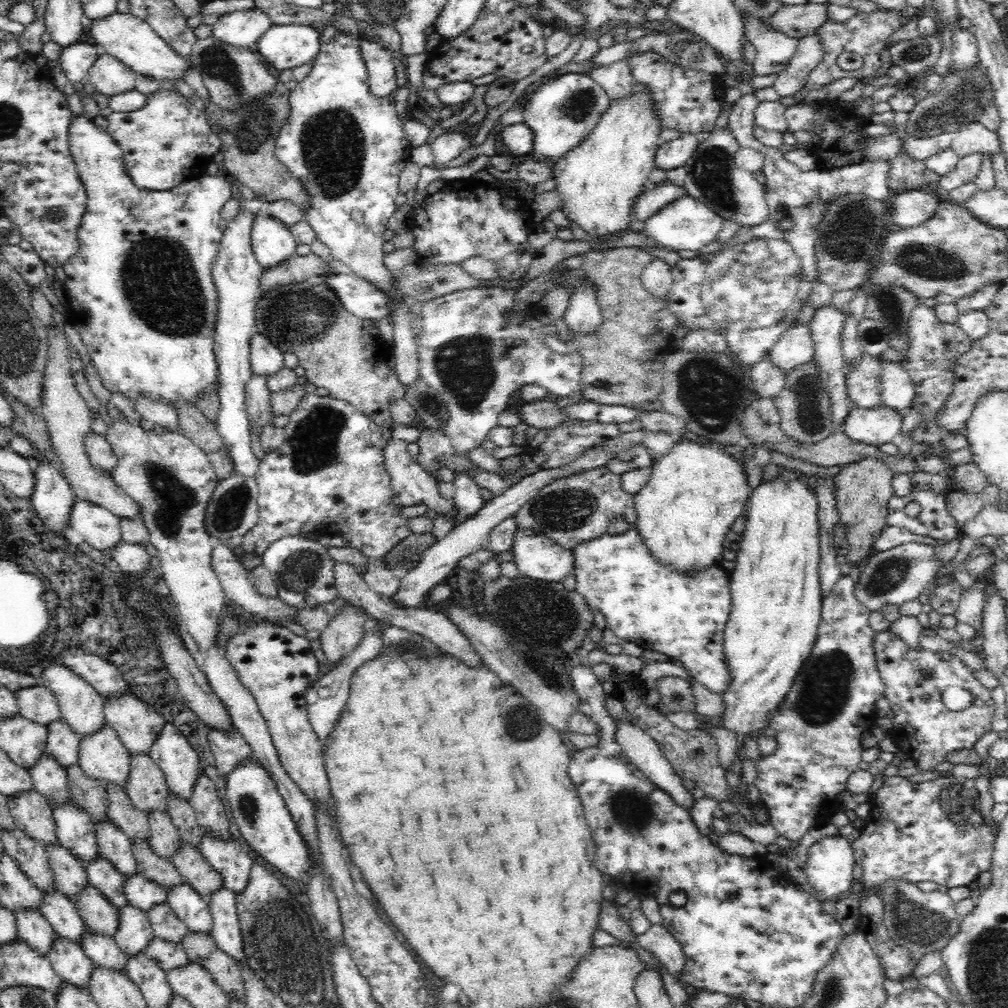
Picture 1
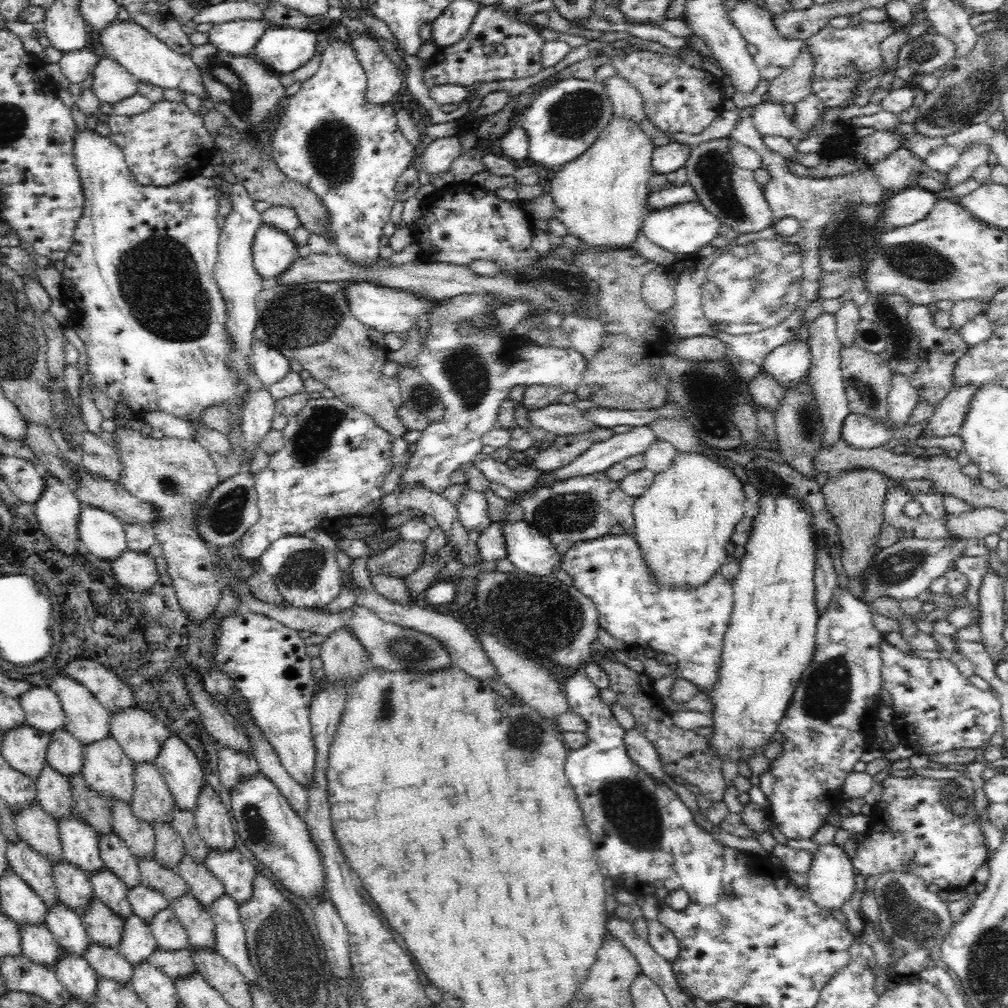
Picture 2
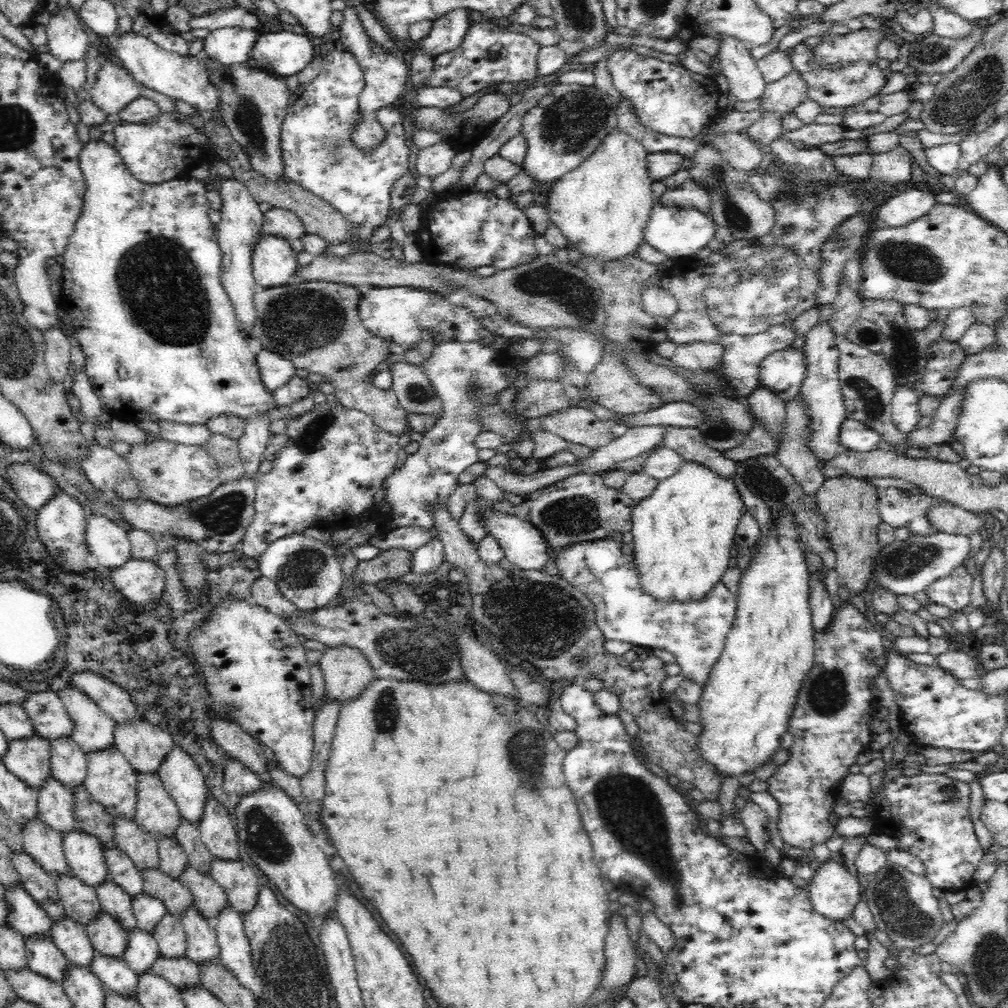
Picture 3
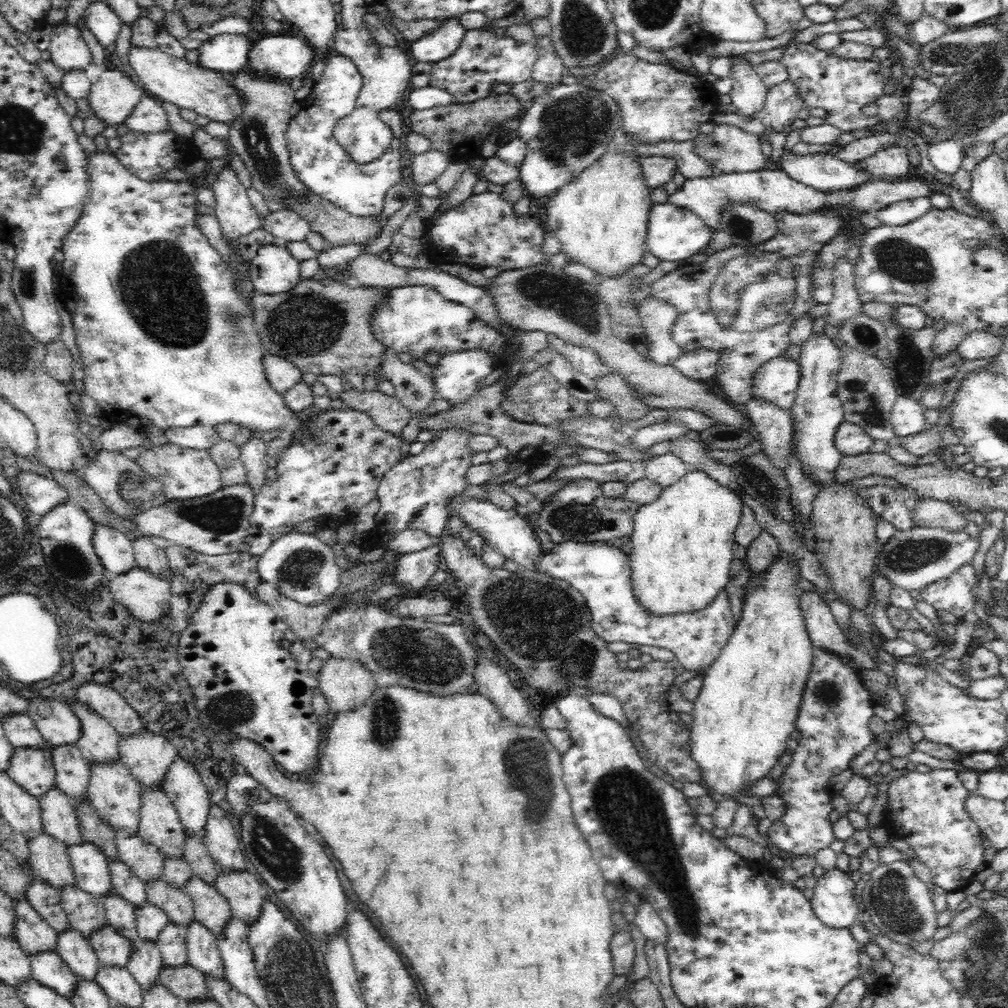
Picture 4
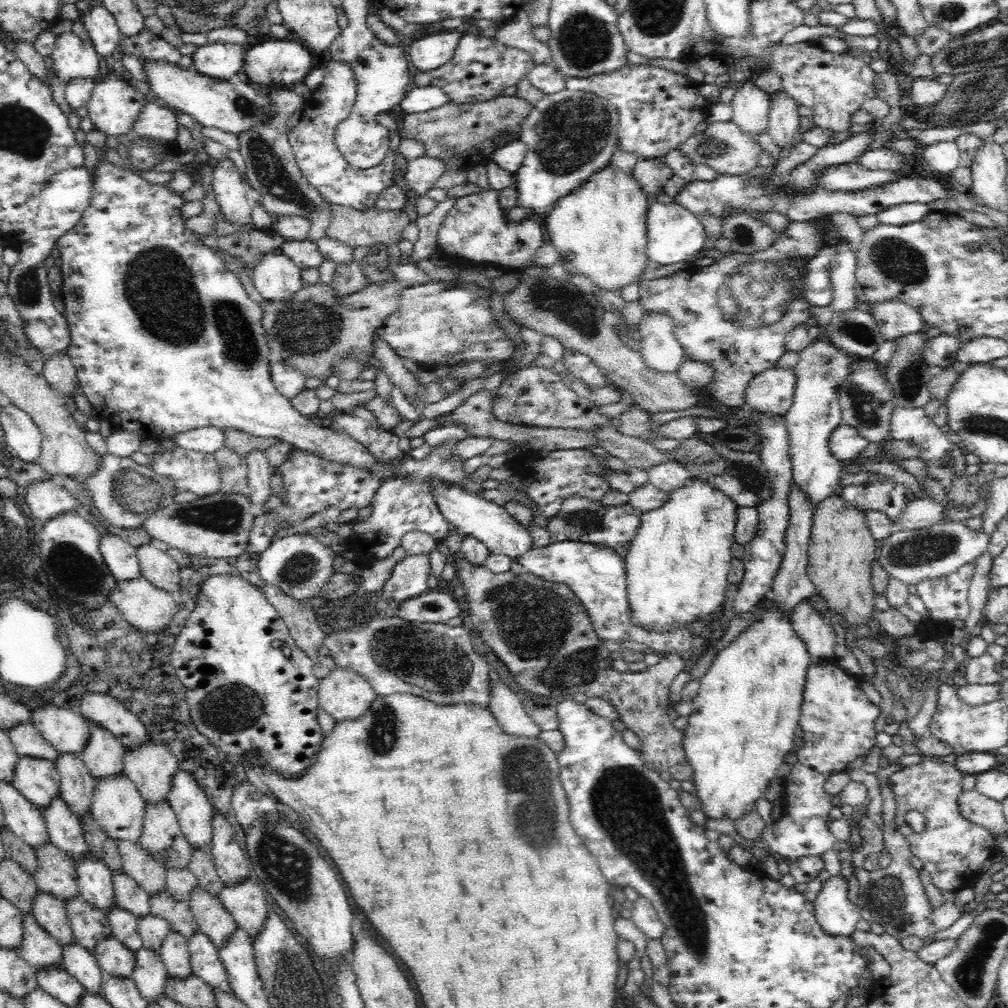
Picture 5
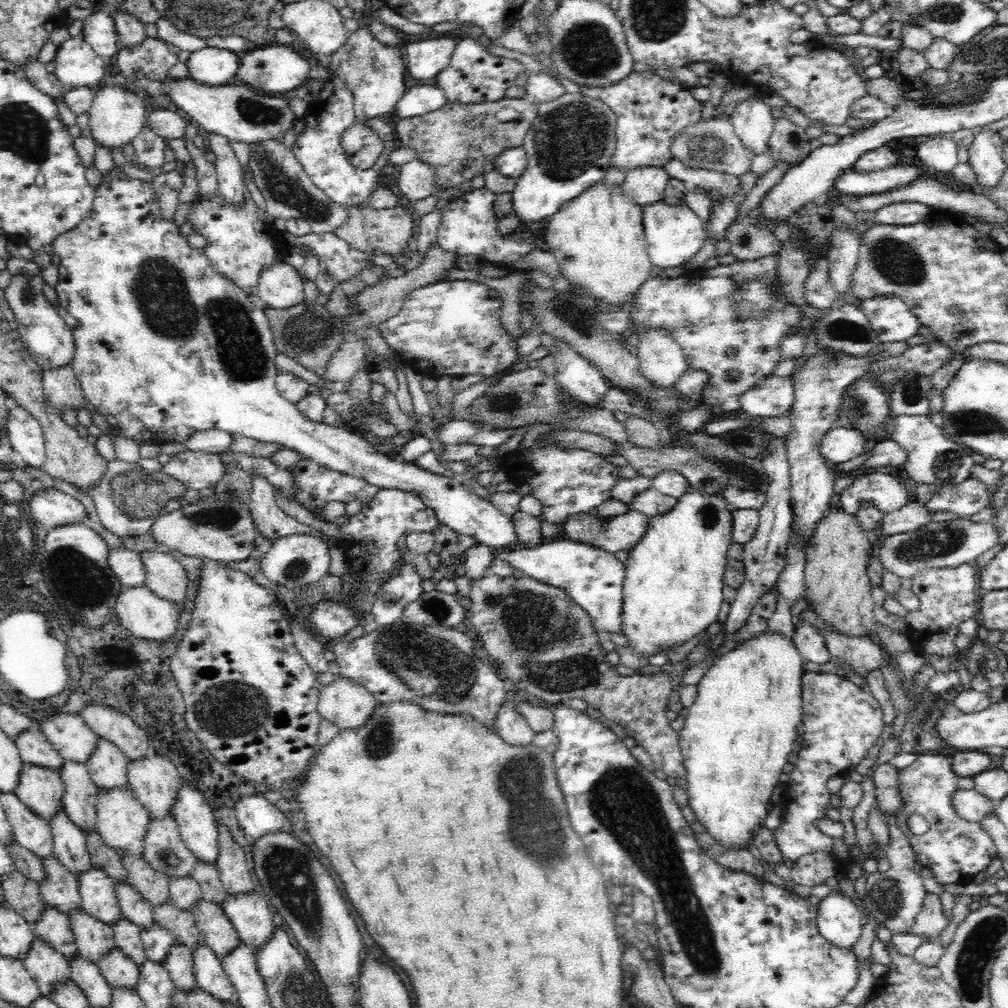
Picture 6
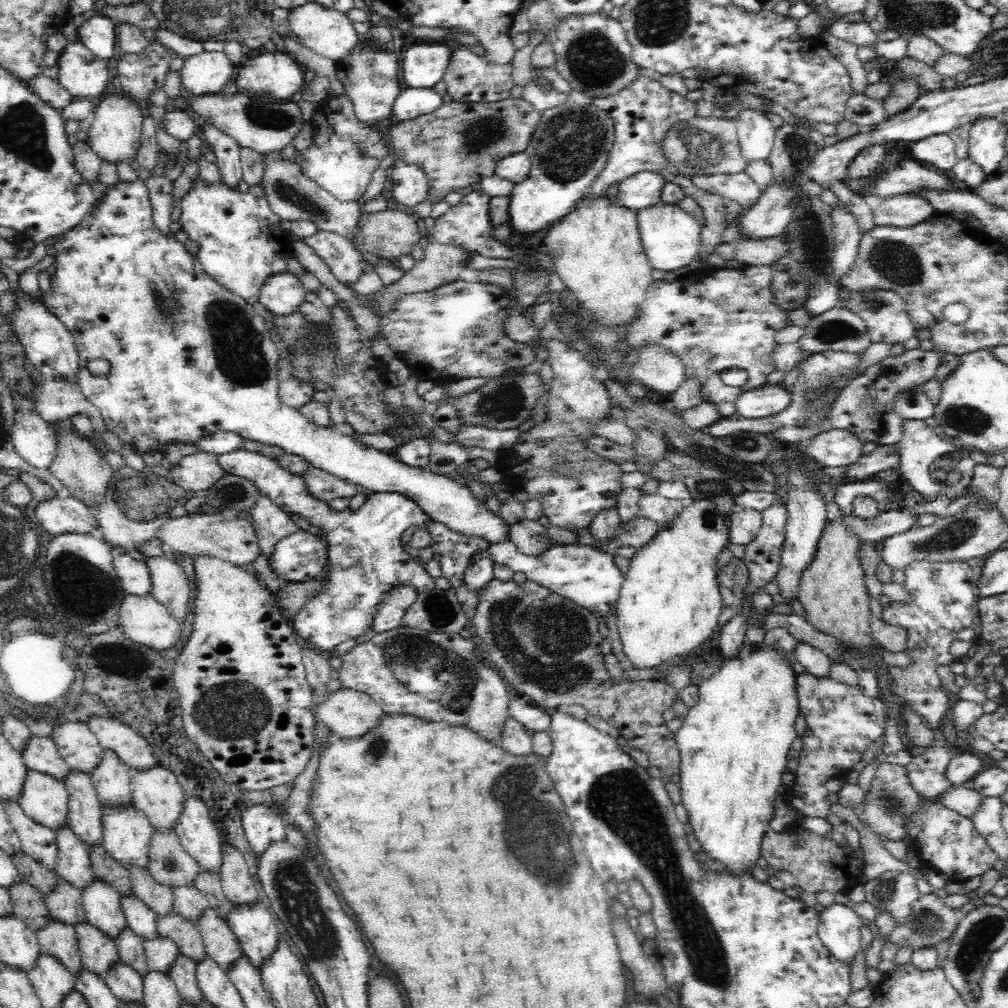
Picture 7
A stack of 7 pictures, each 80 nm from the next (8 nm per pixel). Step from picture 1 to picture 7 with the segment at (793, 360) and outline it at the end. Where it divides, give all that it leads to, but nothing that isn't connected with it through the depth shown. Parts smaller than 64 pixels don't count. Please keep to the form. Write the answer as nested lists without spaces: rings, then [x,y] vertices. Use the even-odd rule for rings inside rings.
[[[766,383],[743,392],[736,400],[735,416],[742,419],[766,419],[788,406],[791,391],[781,383]]]

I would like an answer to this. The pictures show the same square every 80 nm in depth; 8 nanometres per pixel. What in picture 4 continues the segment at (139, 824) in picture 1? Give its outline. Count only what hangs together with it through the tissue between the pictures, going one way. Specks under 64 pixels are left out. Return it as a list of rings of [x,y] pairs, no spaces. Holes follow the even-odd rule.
[[[115,830],[115,843],[118,858],[124,861],[140,877],[144,884],[162,877],[163,858],[158,847],[144,841],[138,834],[128,834],[128,831]]]

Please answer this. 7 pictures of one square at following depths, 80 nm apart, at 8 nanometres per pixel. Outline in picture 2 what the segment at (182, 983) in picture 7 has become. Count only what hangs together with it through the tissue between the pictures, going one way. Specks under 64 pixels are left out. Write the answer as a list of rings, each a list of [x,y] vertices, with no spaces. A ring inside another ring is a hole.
[[[171,907],[158,911],[149,926],[157,947],[172,951],[189,948],[189,935]]]

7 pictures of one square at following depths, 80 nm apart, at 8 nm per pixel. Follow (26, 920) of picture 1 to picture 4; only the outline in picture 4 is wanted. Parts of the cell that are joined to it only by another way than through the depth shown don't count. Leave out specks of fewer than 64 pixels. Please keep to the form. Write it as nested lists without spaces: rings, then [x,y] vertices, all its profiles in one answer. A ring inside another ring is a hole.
[[[42,952],[30,956],[29,960],[33,979],[70,1000],[78,977],[57,952]]]

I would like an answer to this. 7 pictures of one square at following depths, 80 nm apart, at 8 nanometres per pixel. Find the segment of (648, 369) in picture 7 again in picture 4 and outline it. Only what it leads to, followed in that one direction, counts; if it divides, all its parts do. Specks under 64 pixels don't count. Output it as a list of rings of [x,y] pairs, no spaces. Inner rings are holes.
[[[646,297],[639,306],[640,319],[647,336],[648,360],[660,365],[672,365],[682,349],[673,341],[672,325],[676,322],[676,307]]]

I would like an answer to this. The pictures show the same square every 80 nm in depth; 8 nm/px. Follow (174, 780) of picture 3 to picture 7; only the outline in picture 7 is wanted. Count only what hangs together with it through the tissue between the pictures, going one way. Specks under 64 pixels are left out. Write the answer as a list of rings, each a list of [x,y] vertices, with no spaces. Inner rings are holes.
[[[187,796],[183,805],[182,816],[174,828],[181,846],[200,868],[218,873],[223,863],[223,840],[212,821],[208,805],[198,798]]]

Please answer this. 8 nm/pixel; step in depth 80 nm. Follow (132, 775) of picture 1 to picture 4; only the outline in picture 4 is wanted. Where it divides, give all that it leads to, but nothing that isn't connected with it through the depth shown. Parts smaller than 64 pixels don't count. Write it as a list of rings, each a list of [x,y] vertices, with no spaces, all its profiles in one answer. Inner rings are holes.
[[[141,787],[141,790],[140,820],[136,834],[144,841],[158,847],[162,858],[183,857],[185,830],[174,803],[162,789],[150,791]]]

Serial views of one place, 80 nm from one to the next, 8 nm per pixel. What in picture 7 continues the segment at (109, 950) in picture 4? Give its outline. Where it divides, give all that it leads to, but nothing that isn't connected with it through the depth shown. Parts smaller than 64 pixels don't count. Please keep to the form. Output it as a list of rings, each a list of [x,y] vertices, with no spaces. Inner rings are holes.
[[[121,959],[116,960],[109,969],[104,974],[103,982],[110,988],[110,991],[113,993],[113,996],[116,996],[118,1002],[137,1004],[138,1007],[144,1007],[143,977]]]

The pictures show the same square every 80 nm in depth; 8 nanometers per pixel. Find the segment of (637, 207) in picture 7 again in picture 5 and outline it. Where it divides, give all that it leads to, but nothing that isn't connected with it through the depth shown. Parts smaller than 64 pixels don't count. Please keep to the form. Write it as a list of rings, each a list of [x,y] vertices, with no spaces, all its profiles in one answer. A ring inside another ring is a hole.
[[[648,159],[639,161],[632,170],[634,181],[638,182],[640,189],[651,199],[662,192],[664,185],[673,176],[672,169],[663,159]]]

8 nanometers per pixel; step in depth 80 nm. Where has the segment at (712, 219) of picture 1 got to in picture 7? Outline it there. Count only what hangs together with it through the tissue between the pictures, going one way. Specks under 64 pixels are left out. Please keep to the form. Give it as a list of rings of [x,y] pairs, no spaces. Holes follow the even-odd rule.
[[[662,202],[637,211],[636,222],[638,235],[641,237],[645,255],[650,265],[656,270],[676,270],[690,264],[700,252],[701,225],[698,220],[685,212],[678,205]]]

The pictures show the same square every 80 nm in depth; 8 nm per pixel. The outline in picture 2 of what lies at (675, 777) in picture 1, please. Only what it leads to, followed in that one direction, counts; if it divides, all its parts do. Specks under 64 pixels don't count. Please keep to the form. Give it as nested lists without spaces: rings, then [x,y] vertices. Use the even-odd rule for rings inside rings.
[[[634,727],[625,732],[623,740],[631,759],[647,772],[648,776],[655,778],[660,784],[665,784],[664,774],[667,772],[664,770],[664,763],[660,763],[660,755],[656,747],[652,746],[644,733]]]

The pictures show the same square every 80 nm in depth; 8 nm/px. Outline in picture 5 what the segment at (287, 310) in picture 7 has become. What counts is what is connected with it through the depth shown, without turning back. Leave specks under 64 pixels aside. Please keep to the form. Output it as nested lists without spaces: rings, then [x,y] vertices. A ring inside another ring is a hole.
[[[280,250],[256,264],[252,280],[260,296],[269,302],[290,302],[303,288],[301,269]]]

